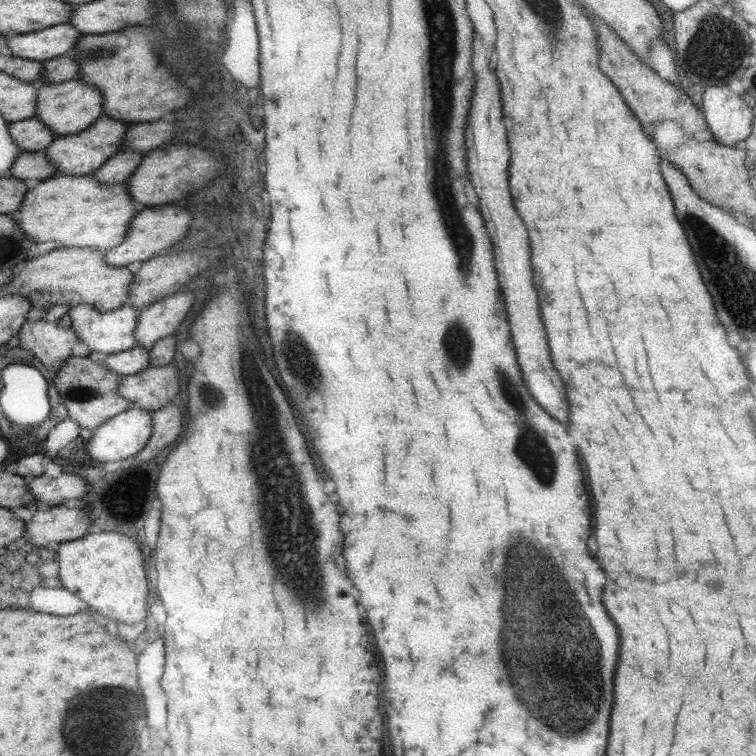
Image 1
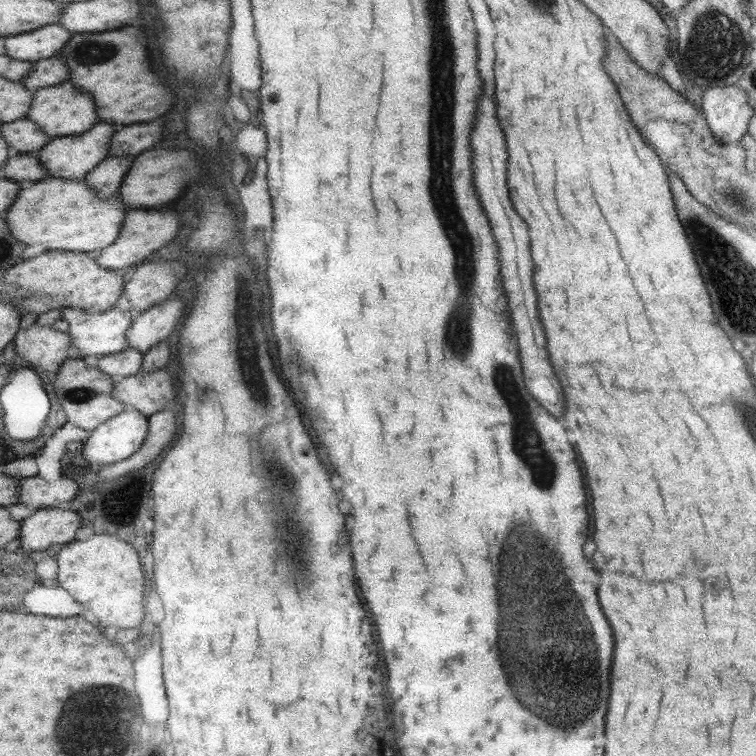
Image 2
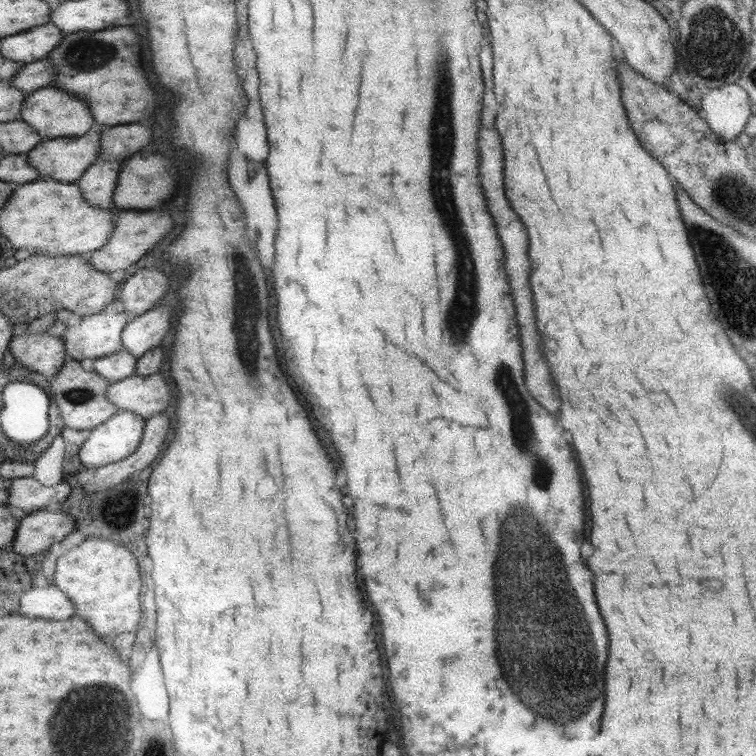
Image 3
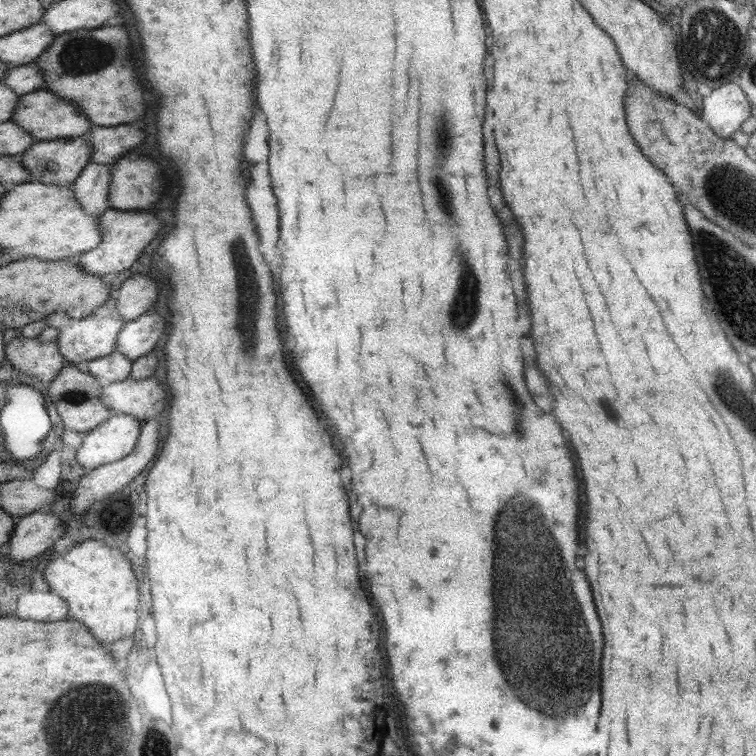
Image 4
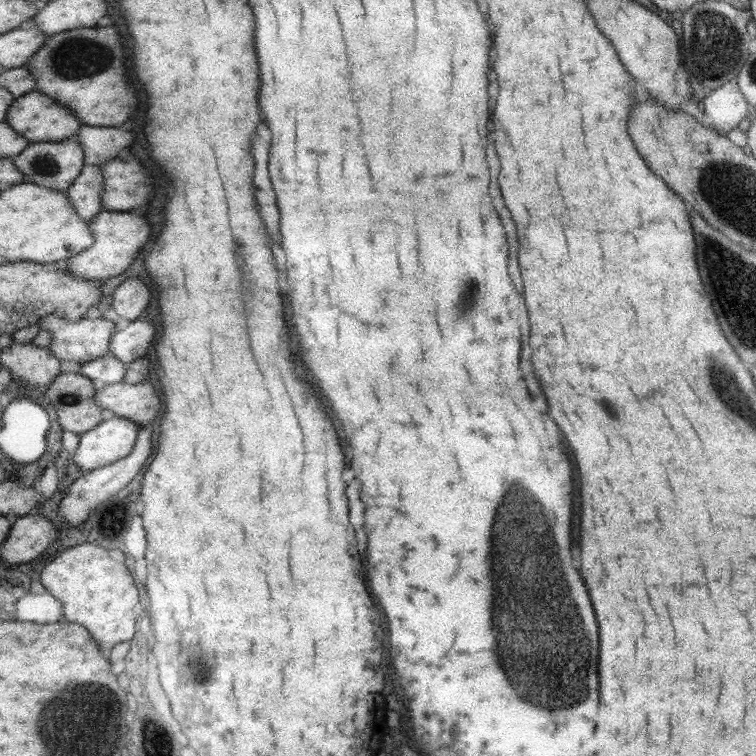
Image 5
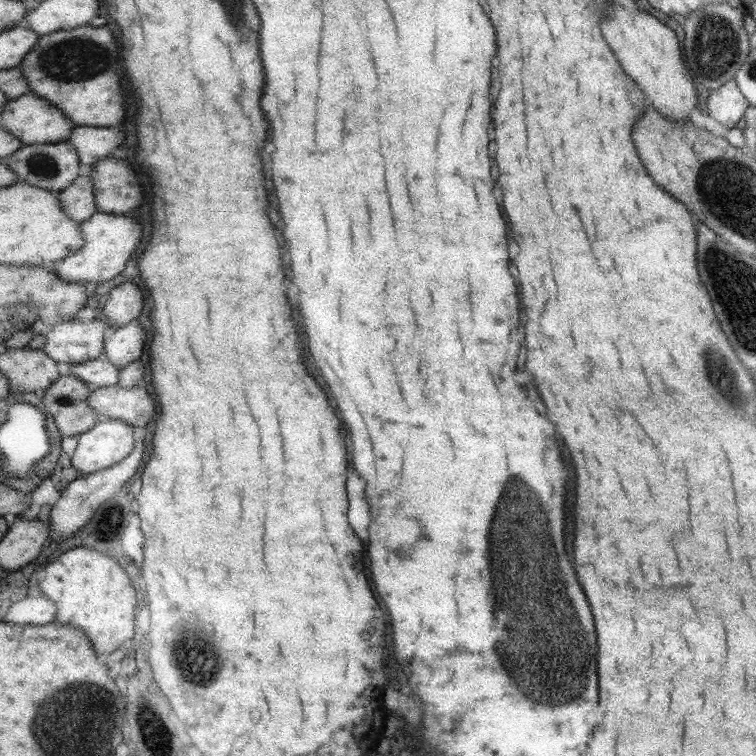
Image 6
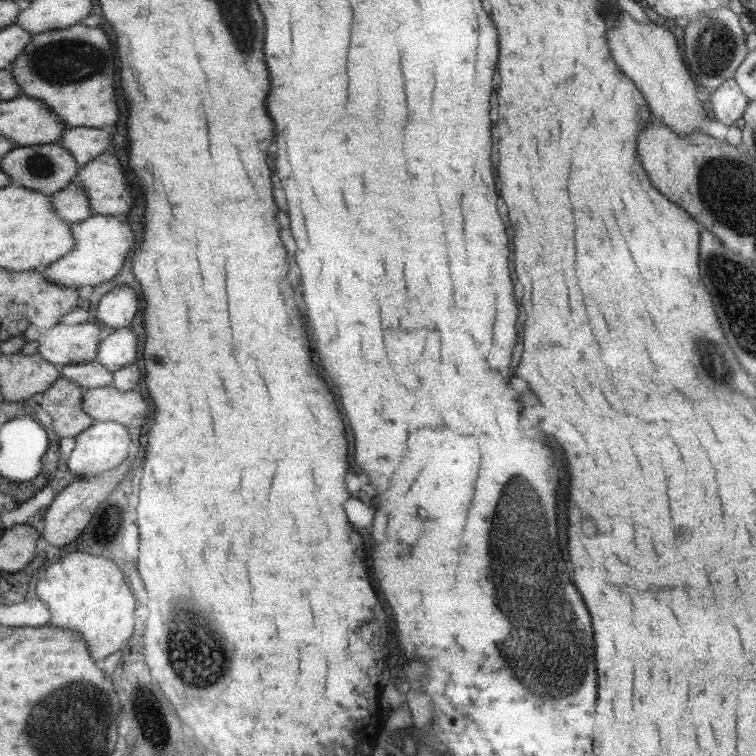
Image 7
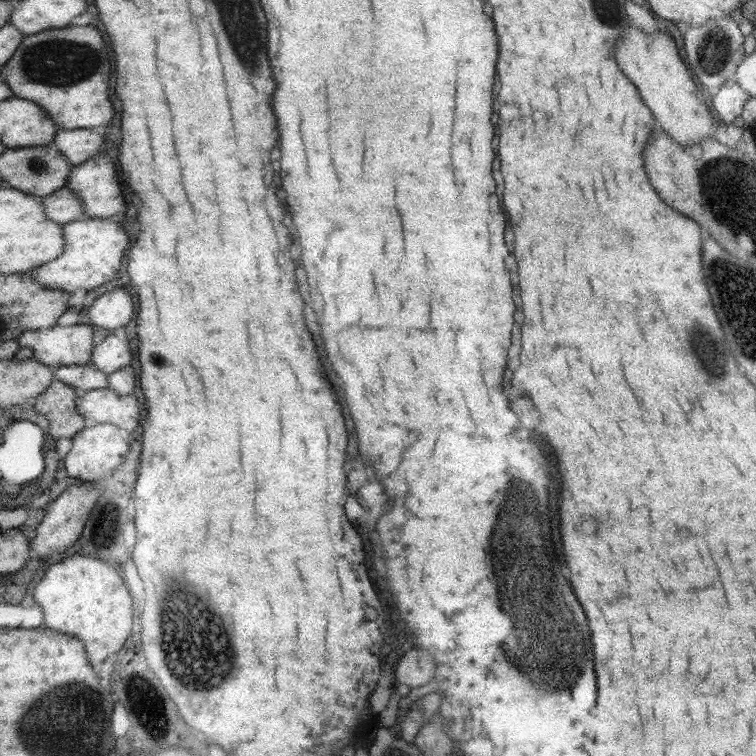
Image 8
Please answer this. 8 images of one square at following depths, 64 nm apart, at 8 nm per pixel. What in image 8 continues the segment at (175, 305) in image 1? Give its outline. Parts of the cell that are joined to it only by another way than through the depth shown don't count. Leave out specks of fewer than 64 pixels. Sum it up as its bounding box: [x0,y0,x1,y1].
[91,335,134,374]

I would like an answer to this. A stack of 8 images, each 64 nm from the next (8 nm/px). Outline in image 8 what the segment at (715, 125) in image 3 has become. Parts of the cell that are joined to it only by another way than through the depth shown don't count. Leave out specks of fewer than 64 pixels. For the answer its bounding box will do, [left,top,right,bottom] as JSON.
[710,78,751,124]

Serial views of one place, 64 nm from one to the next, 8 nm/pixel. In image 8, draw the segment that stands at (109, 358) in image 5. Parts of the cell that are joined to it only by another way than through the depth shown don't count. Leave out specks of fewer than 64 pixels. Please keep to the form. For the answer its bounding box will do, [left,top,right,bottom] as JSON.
[54,363,108,393]

